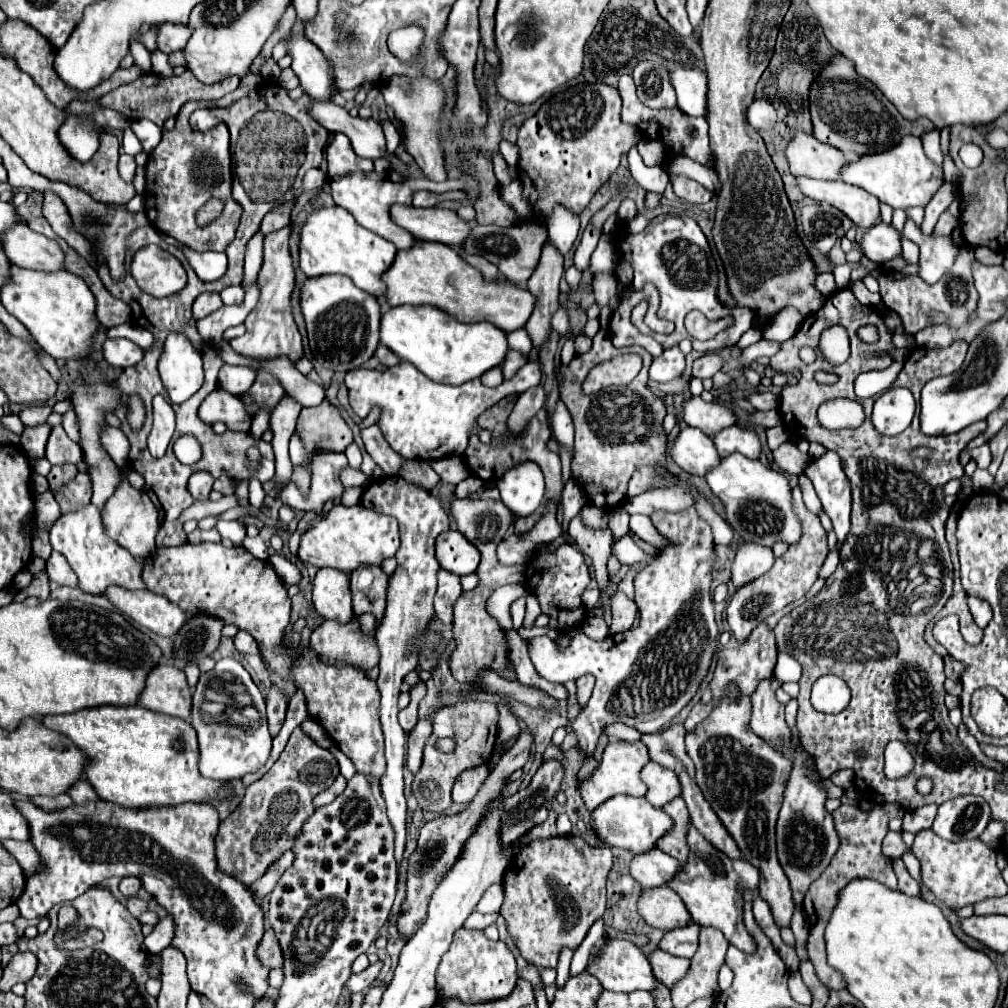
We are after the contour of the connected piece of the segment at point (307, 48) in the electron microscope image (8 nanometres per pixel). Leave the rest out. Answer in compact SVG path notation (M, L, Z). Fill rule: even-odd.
M291 31L283 39L293 57L291 69L297 73L305 93L317 101L331 101L333 97L333 65L321 55L321 49L315 47L303 33Z

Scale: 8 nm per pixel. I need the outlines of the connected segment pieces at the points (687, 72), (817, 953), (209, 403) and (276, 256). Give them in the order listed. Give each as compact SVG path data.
M677 69L671 73L677 91L677 107L691 117L707 117L707 75L699 69Z
M885 803L885 805L877 805L871 813L865 813L859 807L855 807L855 805L841 805L831 815L833 815L833 821L835 821L835 831L839 835L841 847L833 855L833 859L831 859L829 867L823 871L823 875L809 887L809 891L805 895L805 901L803 901L803 909L805 909L807 919L809 919L809 943L807 943L807 951L809 951L811 963L815 965L817 977L829 989L845 989L845 979L841 979L841 973L833 971L827 965L825 939L823 939L825 923L829 921L829 915L833 913L833 907L837 905L839 891L849 881L853 881L857 877L869 877L869 879L875 879L875 881L883 883L889 889L897 889L897 877L893 873L891 859L881 853L881 841L887 835L887 823L889 823L889 819L903 817L905 809L897 807L897 803Z
M215 389L205 397L203 407L199 409L199 417L209 425L221 421L231 431L247 433L251 429L251 417L247 415L243 401L223 389Z
M291 225L283 227L281 231L273 231L265 237L265 257L263 257L265 261L259 271L261 297L255 309L245 319L247 333L243 337L231 339L231 347L245 357L273 359L279 355L289 355L291 361L295 361L303 355L301 333L295 325L293 309L291 309L291 293L295 289L295 271L293 271L293 257L289 253L289 235L291 235Z

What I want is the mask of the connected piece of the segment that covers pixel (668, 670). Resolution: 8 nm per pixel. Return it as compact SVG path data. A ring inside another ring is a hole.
M695 507L681 513L657 511L651 515L653 525L661 535L673 541L673 547L659 551L655 557L647 557L647 567L641 569L635 577L635 601L639 605L639 629L625 631L613 635L613 645L609 641L593 641L583 633L577 633L571 639L571 645L565 651L559 651L553 639L535 637L529 641L529 657L539 677L551 683L565 683L569 679L577 679L585 673L595 677L595 689L587 705L579 711L579 715L571 721L571 729L577 737L577 747L581 753L581 761L589 759L597 747L597 741L603 729L611 723L625 723L635 727L639 733L657 733L691 701L697 693L707 669L711 665L711 657L715 651L717 639L717 623L713 615L711 603L711 569L713 569L713 535L707 521L699 519Z

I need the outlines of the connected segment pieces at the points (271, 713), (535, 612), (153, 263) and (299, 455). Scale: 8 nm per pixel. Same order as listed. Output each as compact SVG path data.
M271 689L267 695L267 722L269 733L275 737L285 721L285 709L287 709L287 699L279 689Z
M527 595L527 615L525 615L523 625L525 627L533 627L533 621L539 617L539 613L541 613L541 609L539 609L537 599L533 595Z
M154 244L141 248L133 255L130 272L137 285L153 297L173 295L187 283L181 262Z
M293 435L293 437L291 437L291 445L289 445L289 455L291 455L293 465L299 465L299 463L303 463L303 459L305 459L307 455L311 455L311 453L303 447L301 439L299 439L297 435Z

